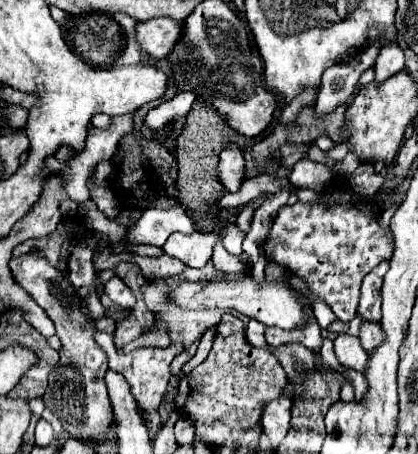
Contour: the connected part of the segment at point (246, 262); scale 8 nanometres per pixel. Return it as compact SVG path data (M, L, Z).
M218 244L214 248L212 262L220 272L226 272L226 274L240 274L240 272L248 272L252 268L252 260L246 252L242 252L240 256L232 256L224 250L222 244Z

